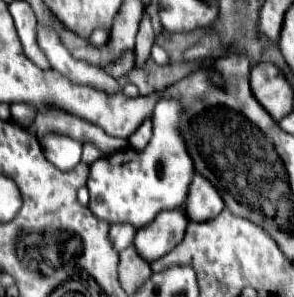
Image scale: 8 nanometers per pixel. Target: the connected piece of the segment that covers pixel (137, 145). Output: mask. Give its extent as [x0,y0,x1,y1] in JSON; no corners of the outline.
[128,120,152,150]

